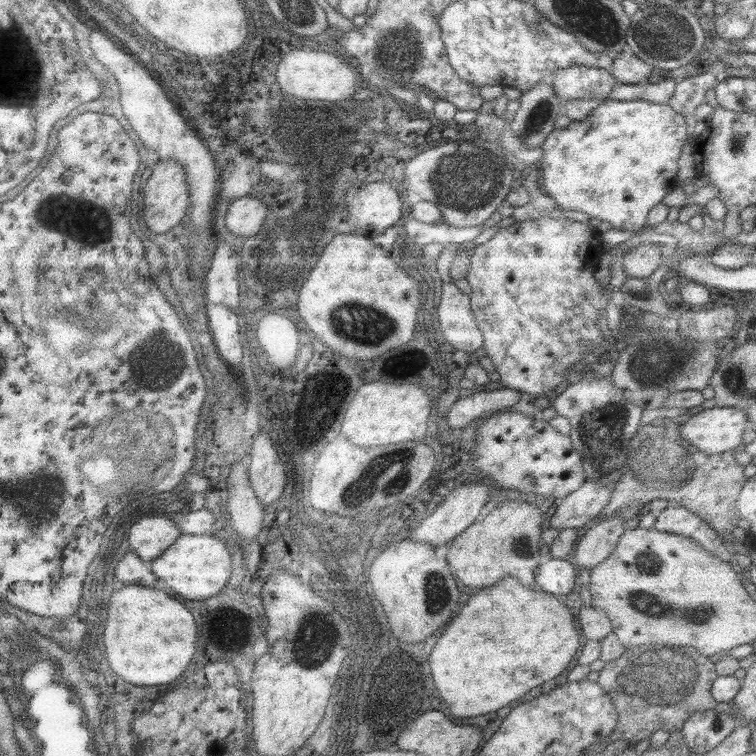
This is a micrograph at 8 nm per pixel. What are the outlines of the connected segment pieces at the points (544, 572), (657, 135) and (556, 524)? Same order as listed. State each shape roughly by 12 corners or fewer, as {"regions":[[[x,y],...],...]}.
{"regions":[[[549,559],[535,573],[537,589],[569,594],[577,568],[570,559]],[[605,98],[540,144],[558,210],[617,230],[677,184],[684,118]],[[584,481],[556,502],[548,526],[582,527],[610,489]]]}

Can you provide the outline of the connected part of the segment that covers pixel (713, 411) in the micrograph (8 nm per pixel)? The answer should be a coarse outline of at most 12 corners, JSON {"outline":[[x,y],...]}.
{"outline":[[712,407],[680,420],[678,433],[710,456],[742,446],[742,409]]}

